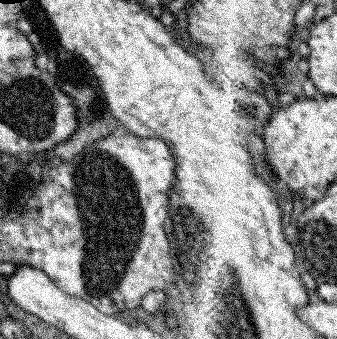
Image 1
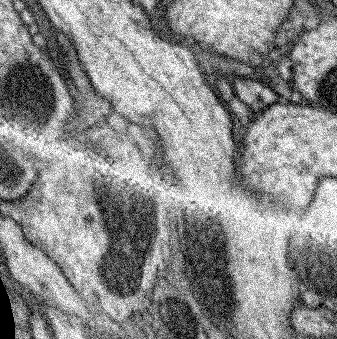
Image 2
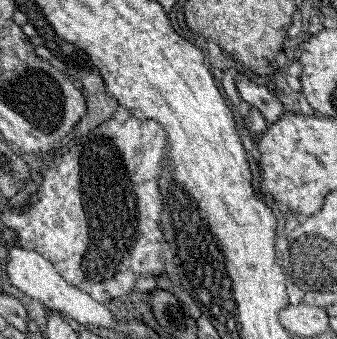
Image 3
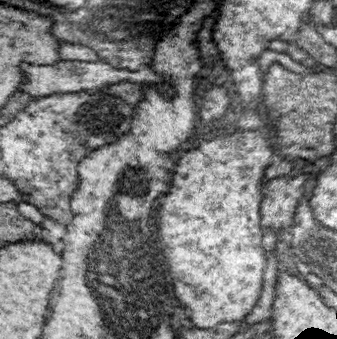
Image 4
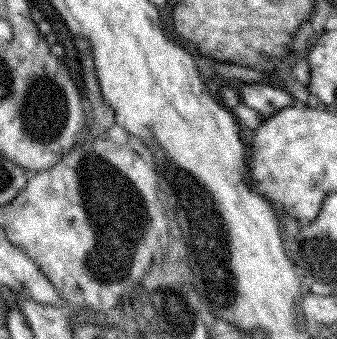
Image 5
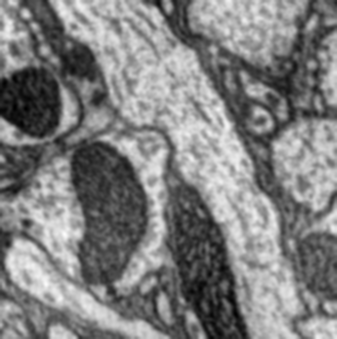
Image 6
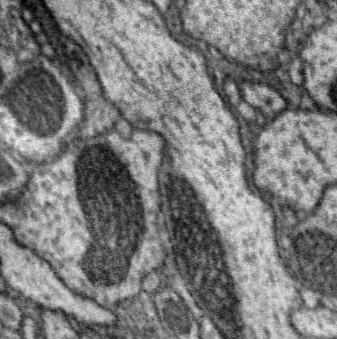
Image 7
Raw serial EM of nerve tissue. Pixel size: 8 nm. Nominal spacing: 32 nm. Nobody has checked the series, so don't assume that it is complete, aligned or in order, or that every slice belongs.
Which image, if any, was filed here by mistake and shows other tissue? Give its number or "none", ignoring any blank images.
4

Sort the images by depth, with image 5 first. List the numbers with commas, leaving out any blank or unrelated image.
5, 2, 7, 3, 6, 1

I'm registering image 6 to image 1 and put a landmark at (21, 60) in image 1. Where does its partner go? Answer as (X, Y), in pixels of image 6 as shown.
(22, 50)

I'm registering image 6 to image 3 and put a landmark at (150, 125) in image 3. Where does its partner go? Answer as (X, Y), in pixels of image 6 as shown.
(150, 134)

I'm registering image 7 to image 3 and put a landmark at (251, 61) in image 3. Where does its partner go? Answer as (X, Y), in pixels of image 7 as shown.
(254, 60)

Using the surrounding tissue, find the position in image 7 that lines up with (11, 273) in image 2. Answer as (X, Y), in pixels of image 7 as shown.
(1, 272)

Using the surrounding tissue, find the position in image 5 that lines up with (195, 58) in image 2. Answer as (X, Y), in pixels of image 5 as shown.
(197, 64)

